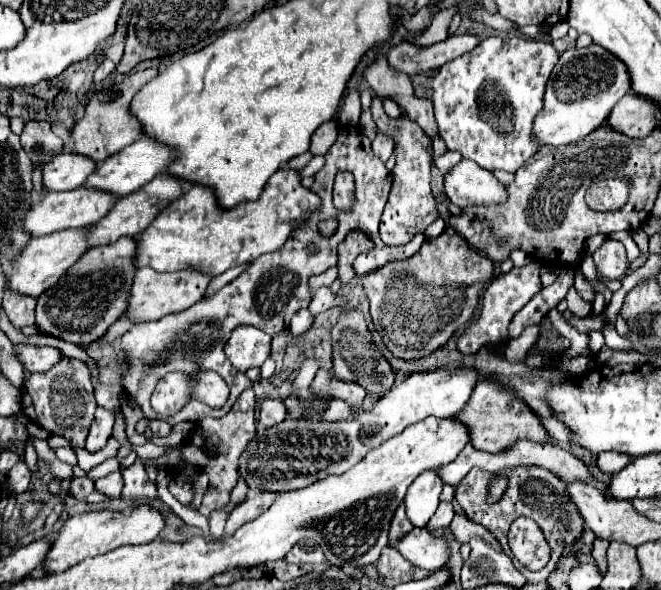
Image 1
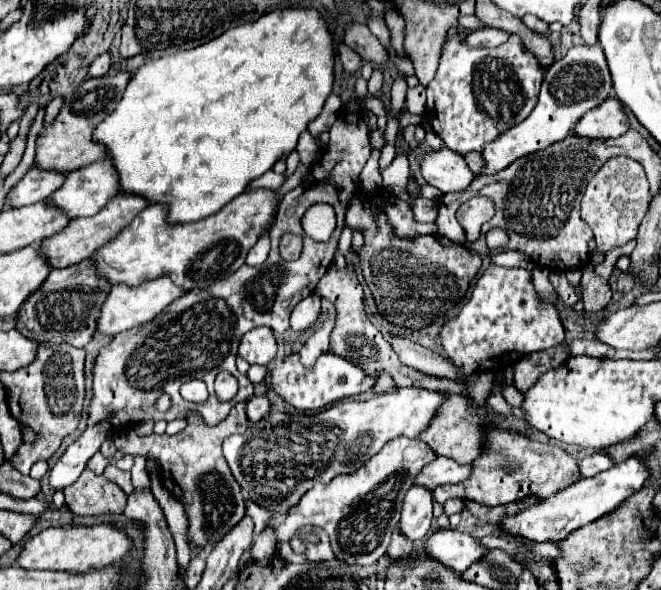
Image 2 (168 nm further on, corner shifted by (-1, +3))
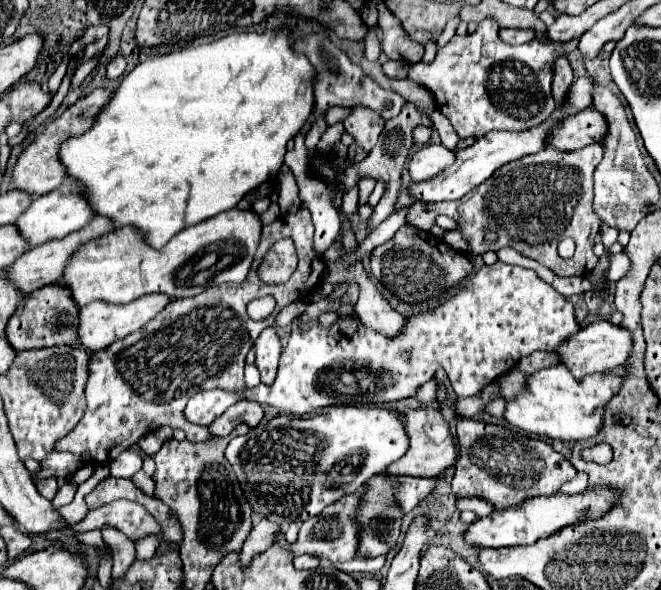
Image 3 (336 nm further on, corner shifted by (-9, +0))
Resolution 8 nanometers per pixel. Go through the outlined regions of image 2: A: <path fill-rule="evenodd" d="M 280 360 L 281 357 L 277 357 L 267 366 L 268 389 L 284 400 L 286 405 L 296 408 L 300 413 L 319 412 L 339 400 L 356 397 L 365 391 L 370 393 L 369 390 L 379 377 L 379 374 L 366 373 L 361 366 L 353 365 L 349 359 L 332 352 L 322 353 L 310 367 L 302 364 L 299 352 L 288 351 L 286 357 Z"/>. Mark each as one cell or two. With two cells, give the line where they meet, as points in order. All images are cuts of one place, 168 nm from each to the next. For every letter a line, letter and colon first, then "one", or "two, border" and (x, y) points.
A: one

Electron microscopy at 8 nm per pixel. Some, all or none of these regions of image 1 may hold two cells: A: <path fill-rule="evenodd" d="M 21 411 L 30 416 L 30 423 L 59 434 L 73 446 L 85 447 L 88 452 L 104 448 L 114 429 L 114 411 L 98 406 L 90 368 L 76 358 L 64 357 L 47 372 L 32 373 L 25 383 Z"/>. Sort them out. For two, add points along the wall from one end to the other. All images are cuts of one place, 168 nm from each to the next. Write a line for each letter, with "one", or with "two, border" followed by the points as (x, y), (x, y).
A: two, border (98, 406), (95, 409), (84, 446)

